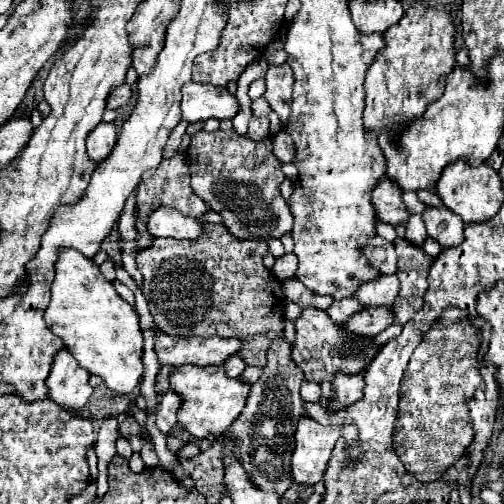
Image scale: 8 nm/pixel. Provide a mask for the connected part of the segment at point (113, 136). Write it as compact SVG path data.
M99 124L99 128L95 128L95 132L91 132L91 136L87 138L87 152L91 156L91 160L101 162L109 156L109 152L113 150L117 142L117 128L115 124Z

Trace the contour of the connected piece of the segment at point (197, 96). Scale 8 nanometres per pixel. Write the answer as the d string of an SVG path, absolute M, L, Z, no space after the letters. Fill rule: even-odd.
M189 82L181 90L181 110L187 122L205 122L209 118L225 120L239 112L239 102L223 86Z

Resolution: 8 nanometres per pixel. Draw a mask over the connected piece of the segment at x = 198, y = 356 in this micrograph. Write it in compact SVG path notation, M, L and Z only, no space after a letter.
M155 330L155 352L161 364L169 366L219 366L241 350L235 338L171 338Z

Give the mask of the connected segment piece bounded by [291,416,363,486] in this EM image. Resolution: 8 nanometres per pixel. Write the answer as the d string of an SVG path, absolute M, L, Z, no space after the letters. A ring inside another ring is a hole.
M305 416L305 420L299 420L299 426L297 426L297 432L295 432L295 440L297 440L297 446L295 446L295 452L293 452L293 460L291 460L291 474L293 474L293 480L299 482L299 484L309 484L309 486L315 486L319 480L323 480L325 476L325 470L327 470L327 462L331 458L331 452L337 444L339 438L345 440L345 450L347 450L347 456L351 456L351 464L359 462L361 456L363 456L363 448L359 446L359 430L353 426L353 424L341 424L341 426L321 426L319 422L315 422L313 418Z

